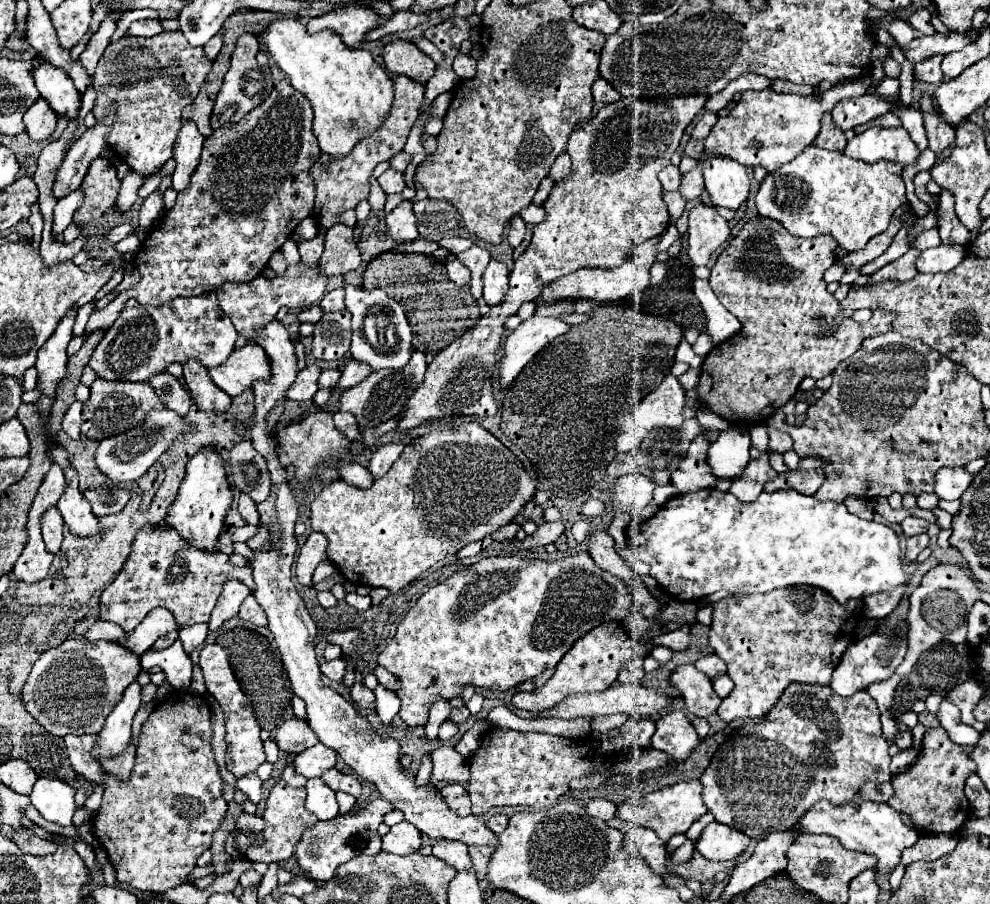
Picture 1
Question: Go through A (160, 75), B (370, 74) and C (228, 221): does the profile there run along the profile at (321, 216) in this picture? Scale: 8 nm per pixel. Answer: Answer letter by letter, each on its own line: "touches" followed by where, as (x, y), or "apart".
A: apart
B: touches (368, 134)
C: touches (313, 182)

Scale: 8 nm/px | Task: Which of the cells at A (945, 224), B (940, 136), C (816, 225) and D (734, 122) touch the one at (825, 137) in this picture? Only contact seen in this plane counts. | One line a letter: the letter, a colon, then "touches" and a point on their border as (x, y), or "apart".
A: apart
B: apart
C: touches (827, 149)
D: touches (820, 125)

